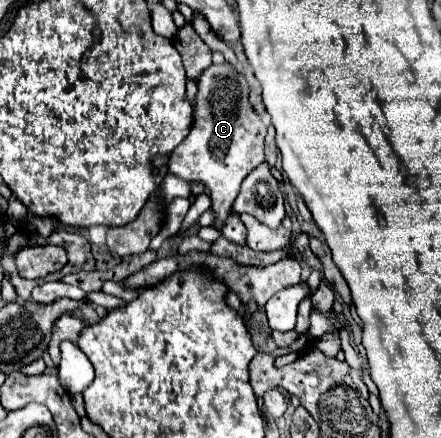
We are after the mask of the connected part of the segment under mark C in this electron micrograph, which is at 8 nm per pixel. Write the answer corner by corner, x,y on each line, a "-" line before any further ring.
226,62
210,66
198,80
194,126
170,154
170,172
184,172
186,182
220,182
220,222
224,222
232,214
242,180
264,162
264,136
266,126
248,102
246,78

